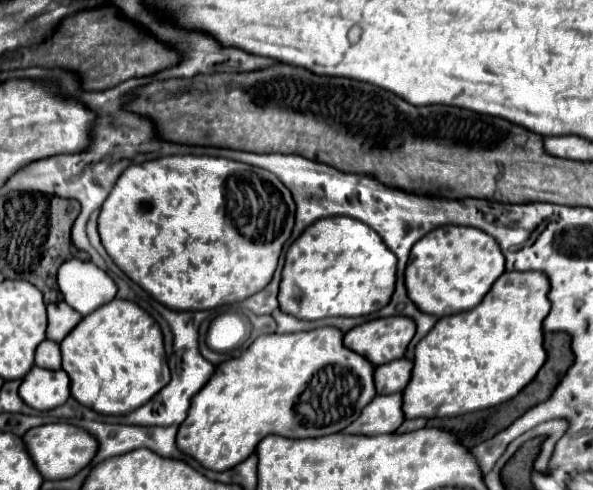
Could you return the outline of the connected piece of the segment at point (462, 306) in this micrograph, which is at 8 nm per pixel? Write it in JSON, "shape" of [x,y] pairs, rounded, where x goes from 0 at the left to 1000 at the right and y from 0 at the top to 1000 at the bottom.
{"shape":[[[745,459],[695,504],[685,545],[685,590],[708,635],[749,647],[799,631],[847,557],[850,520],[823,476],[799,463]]]}

